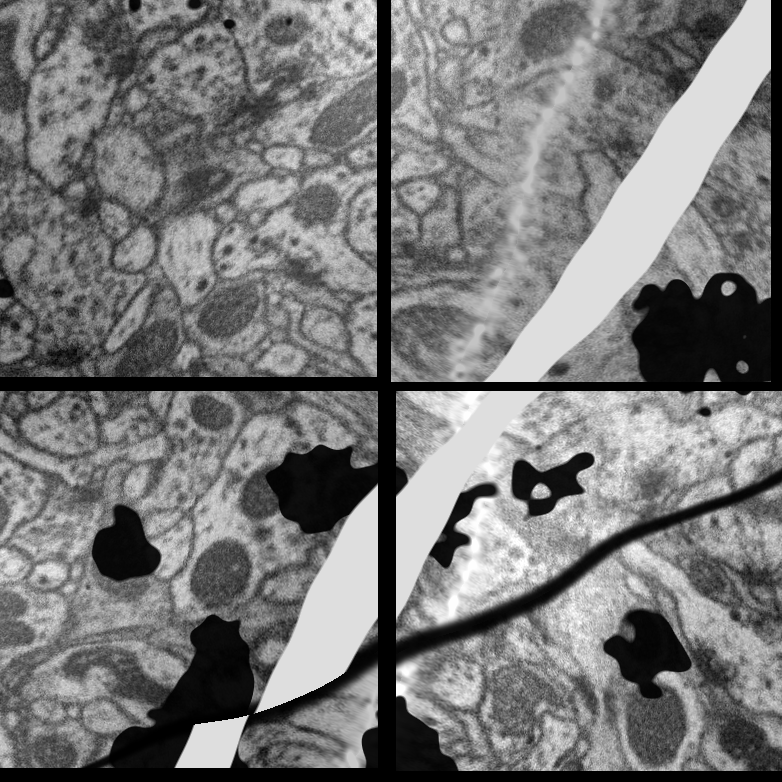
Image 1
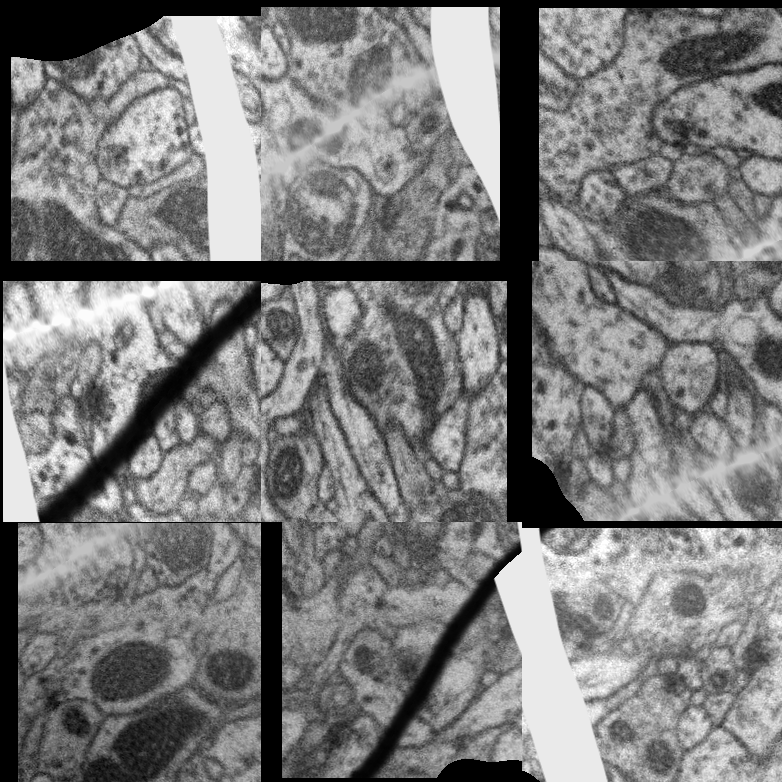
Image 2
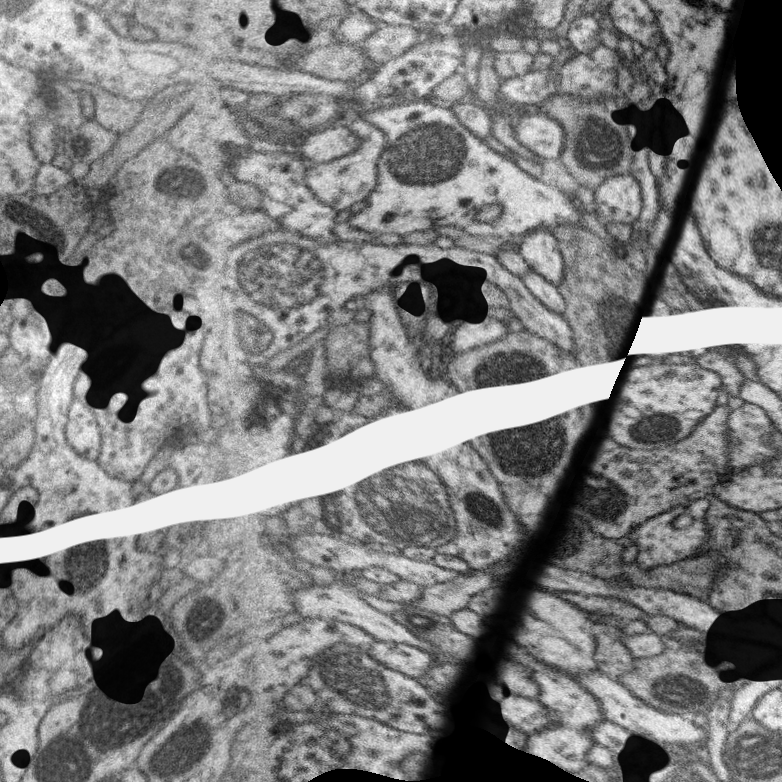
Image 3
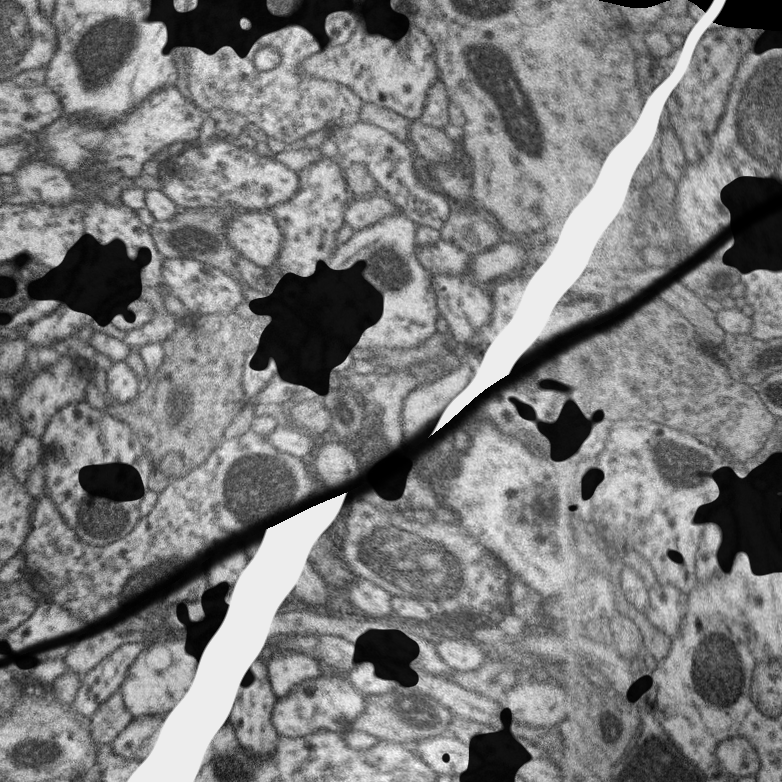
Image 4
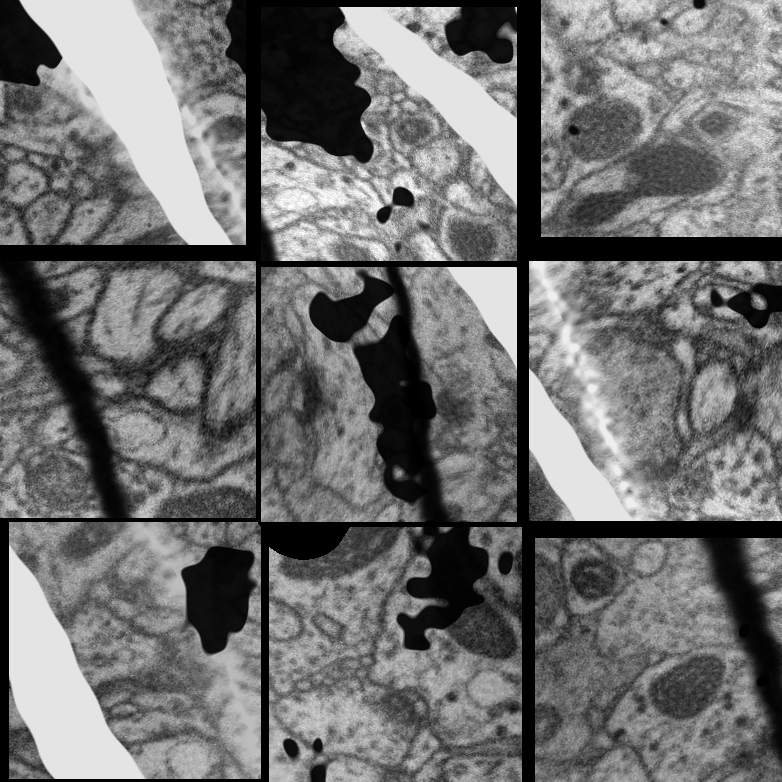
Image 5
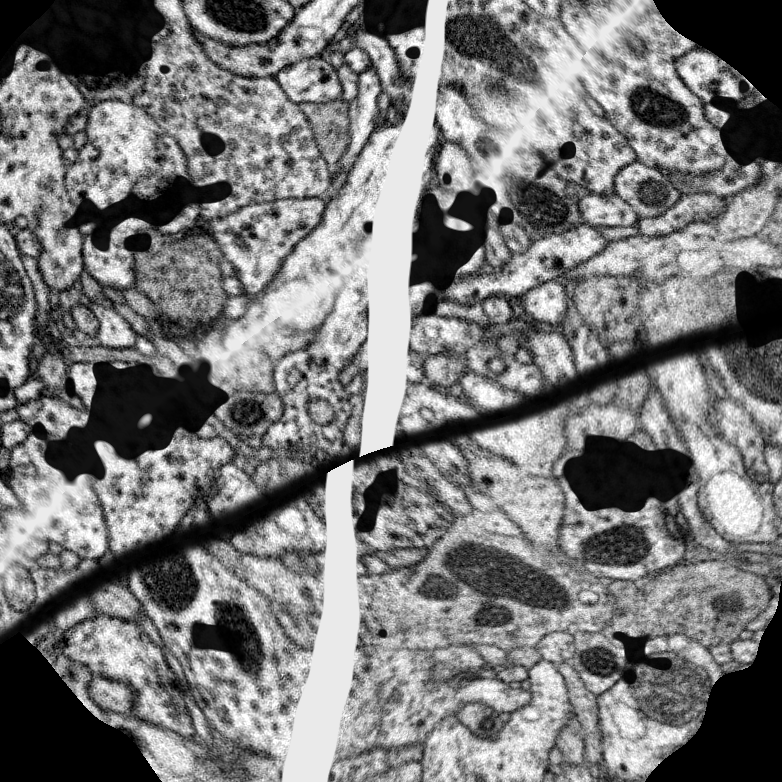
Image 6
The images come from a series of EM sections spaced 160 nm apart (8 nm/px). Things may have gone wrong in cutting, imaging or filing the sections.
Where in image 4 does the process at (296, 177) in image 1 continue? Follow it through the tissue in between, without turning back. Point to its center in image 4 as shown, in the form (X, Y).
(255, 236)

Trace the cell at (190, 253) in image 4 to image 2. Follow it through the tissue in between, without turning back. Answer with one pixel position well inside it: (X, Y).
(690, 248)

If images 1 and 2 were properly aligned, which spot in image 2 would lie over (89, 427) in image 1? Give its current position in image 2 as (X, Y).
(161, 173)

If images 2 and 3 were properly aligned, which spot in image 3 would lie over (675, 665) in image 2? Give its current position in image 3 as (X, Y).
(103, 193)

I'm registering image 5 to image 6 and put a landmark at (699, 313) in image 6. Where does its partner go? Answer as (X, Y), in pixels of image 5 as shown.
(736, 134)

